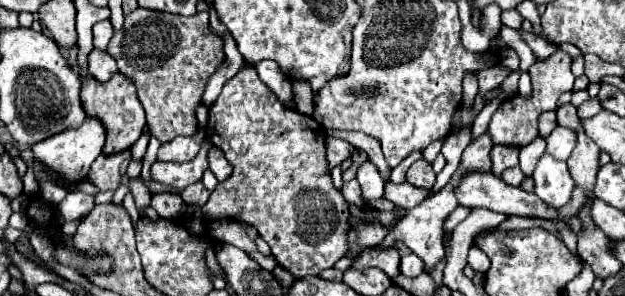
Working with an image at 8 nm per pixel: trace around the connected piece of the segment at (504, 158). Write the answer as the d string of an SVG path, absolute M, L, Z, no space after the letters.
M492 148L490 160L492 160L492 174L500 178L504 170L518 166L518 152L512 152L512 148Z

